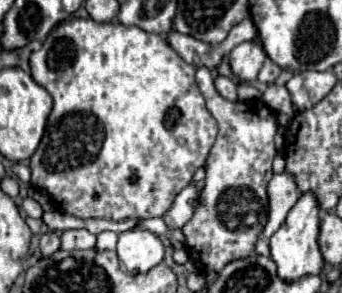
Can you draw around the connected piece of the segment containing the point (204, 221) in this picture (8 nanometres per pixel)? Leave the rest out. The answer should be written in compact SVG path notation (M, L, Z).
M198 68L196 70L196 82L200 92L206 98L206 106L210 114L214 116L218 124L218 138L216 144L212 146L208 158L206 158L206 180L204 180L204 190L200 194L198 208L194 210L192 220L182 228L186 236L186 248L190 254L196 256L200 268L204 270L216 270L220 272L230 260L236 258L246 258L254 252L254 244L258 236L262 234L262 228L268 218L268 198L266 198L266 186L272 178L272 160L274 160L274 136L278 130L278 120L274 112L268 106L250 106L244 102L230 102L222 98L214 84L212 84L211 71L208 68Z

